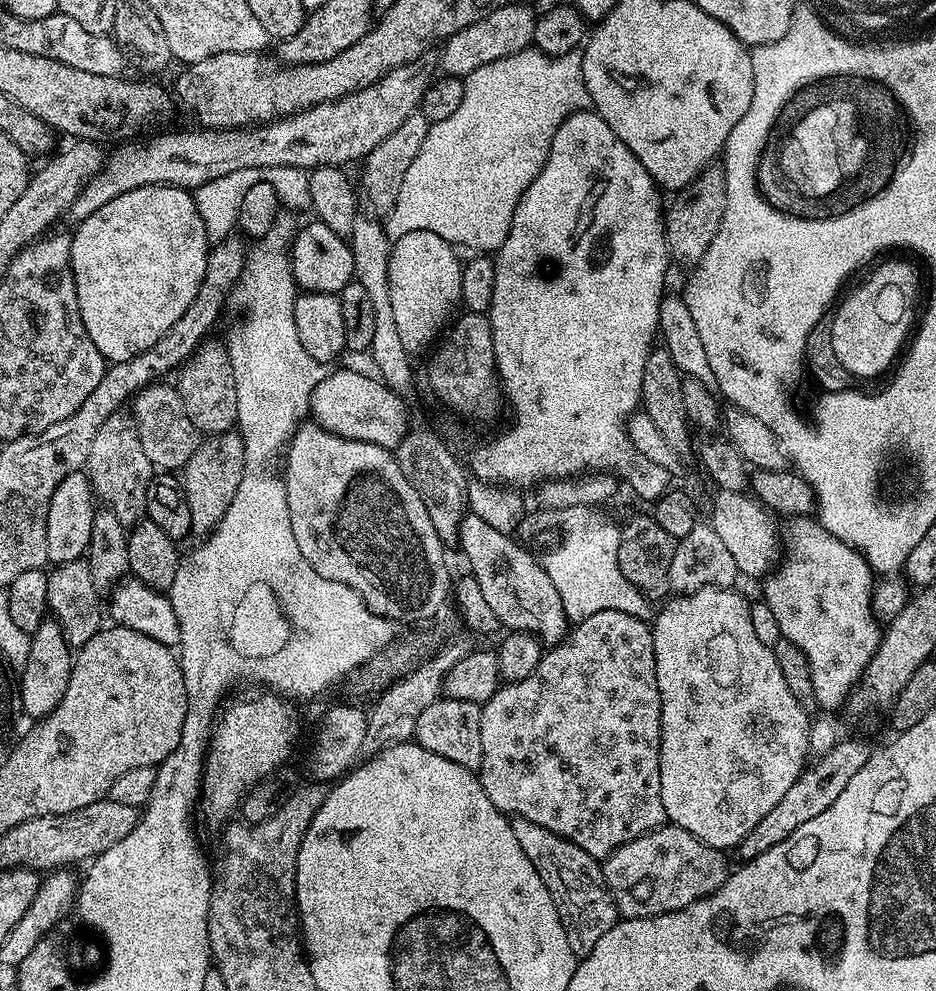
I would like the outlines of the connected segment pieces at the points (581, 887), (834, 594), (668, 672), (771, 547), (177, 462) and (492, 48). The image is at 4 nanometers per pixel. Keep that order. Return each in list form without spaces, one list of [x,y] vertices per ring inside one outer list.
[[[513,819],[512,829],[514,838],[518,838],[518,846],[522,846],[526,858],[534,862],[534,870],[538,870],[542,882],[546,882],[546,890],[550,890],[550,898],[554,898],[554,906],[566,930],[570,950],[577,958],[588,956],[598,943],[598,938],[614,927],[618,919],[616,904],[612,900],[608,883],[604,881],[601,861],[586,854],[582,846],[574,846],[574,842],[564,836],[554,834],[529,820]]]
[[[807,516],[795,517],[790,523],[786,551],[774,570],[763,577],[762,600],[770,606],[781,637],[794,642],[794,646],[806,654],[806,662],[810,662],[810,679],[814,682],[817,705],[824,710],[836,710],[847,696],[849,699],[853,695],[860,679],[864,677],[870,658],[874,658],[880,645],[882,628],[872,613],[874,573],[857,548],[851,548],[846,542],[834,538],[819,521]]]
[[[700,588],[697,592],[676,594],[667,601],[664,609],[655,613],[651,621],[652,641],[654,642],[654,662],[658,674],[658,694],[662,702],[660,719],[660,777],[662,778],[662,806],[664,815],[682,830],[694,834],[706,846],[721,850],[735,849],[747,838],[750,830],[782,802],[786,790],[798,782],[810,760],[808,739],[810,738],[810,714],[798,706],[798,698],[790,694],[786,678],[782,678],[782,669],[778,667],[776,655],[754,634],[754,625],[750,623],[750,604],[732,588]]]
[[[718,490],[715,493],[715,498],[712,502],[709,524],[715,530],[715,533],[721,538],[726,545],[726,550],[734,557],[736,569],[741,575],[763,577],[771,566],[779,559],[782,552],[781,537],[780,540],[776,534],[776,524],[773,520],[773,515],[768,512],[760,502],[744,492]]]
[[[152,382],[148,387],[135,393],[136,409],[130,415],[140,432],[142,450],[146,450],[146,458],[150,458],[153,469],[183,469],[190,462],[191,456],[202,441],[194,422],[186,418],[186,406],[182,406],[182,398],[175,387],[164,385],[164,382]]]
[[[509,2],[506,6],[486,14],[486,18],[458,30],[443,41],[444,53],[440,56],[443,71],[449,76],[463,78],[478,70],[478,66],[486,66],[498,58],[506,58],[510,54],[522,51],[532,44],[536,18],[535,11],[531,12],[526,5],[516,4],[516,2]]]

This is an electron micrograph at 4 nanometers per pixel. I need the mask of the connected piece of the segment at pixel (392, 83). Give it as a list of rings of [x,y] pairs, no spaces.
[[[413,62],[410,64],[404,64],[402,67],[396,67],[394,71],[387,72],[380,78],[378,83],[371,84],[365,88],[360,88],[356,92],[351,92],[349,96],[344,96],[341,100],[330,100],[327,104],[316,104],[312,108],[306,108],[302,112],[296,112],[292,116],[282,116],[279,120],[270,120],[267,122],[257,123],[255,126],[249,126],[247,128],[214,128],[211,130],[196,130],[200,132],[170,132],[162,136],[156,137],[154,140],[148,140],[145,144],[128,144],[132,142],[124,142],[120,149],[113,154],[112,157],[103,161],[102,167],[87,184],[84,185],[84,189],[78,194],[78,198],[74,198],[74,202],[70,207],[66,209],[67,219],[72,219],[72,222],[79,222],[90,218],[90,214],[94,214],[98,210],[102,210],[102,206],[106,206],[106,202],[110,202],[114,198],[118,198],[118,194],[126,194],[130,190],[138,190],[139,188],[145,188],[151,184],[170,184],[173,188],[187,188],[189,190],[195,190],[201,188],[206,182],[214,182],[218,178],[222,178],[226,174],[230,174],[234,170],[246,170],[247,168],[266,168],[273,170],[280,166],[292,166],[305,168],[307,170],[313,170],[320,165],[339,165],[347,166],[351,160],[356,162],[363,161],[364,157],[370,154],[374,146],[378,145],[382,139],[389,137],[394,132],[396,124],[392,122],[399,122],[407,118],[408,115],[415,113],[419,109],[422,97],[425,94],[426,89],[430,83],[430,75],[428,76],[427,70],[422,67],[421,63]]]

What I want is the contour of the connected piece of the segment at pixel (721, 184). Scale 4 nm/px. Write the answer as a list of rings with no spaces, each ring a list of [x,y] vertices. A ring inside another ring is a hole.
[[[709,166],[701,172],[694,183],[688,185],[686,194],[677,195],[664,217],[664,233],[668,250],[673,261],[681,260],[687,266],[696,265],[710,250],[714,234],[722,226],[722,214],[726,214],[726,182],[724,170],[720,166]],[[688,195],[688,196],[684,196]]]

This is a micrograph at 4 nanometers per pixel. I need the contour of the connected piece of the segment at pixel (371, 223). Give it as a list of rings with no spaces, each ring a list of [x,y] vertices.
[[[357,215],[350,235],[350,254],[354,254],[354,278],[361,284],[374,306],[374,342],[370,349],[372,364],[377,368],[379,379],[397,394],[407,393],[412,384],[413,357],[402,346],[398,325],[394,323],[394,310],[390,307],[390,254],[393,241],[385,225],[375,220],[375,215]]]

